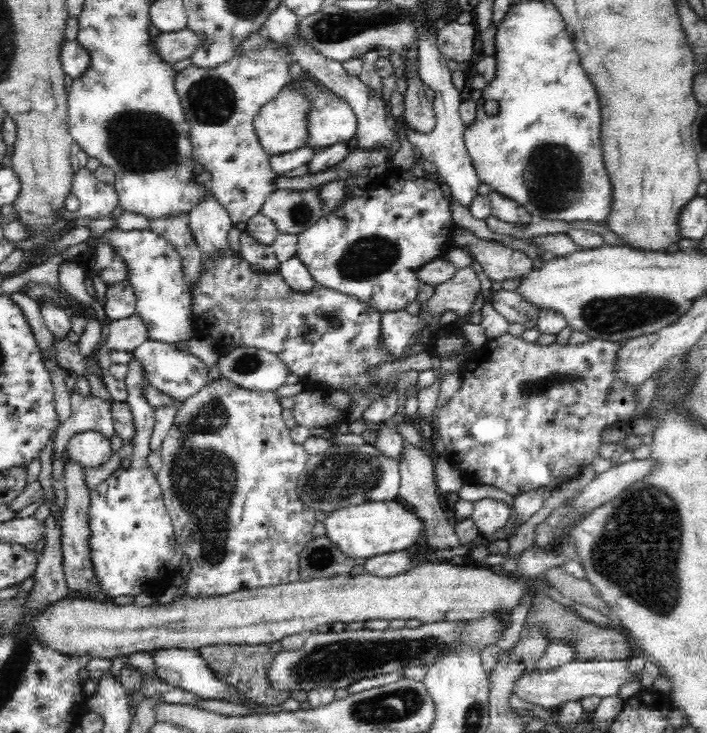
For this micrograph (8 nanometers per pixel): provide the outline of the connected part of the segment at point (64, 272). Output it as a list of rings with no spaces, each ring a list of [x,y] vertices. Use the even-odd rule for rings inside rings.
[[[64,261],[58,265],[60,286],[65,292],[70,292],[70,296],[86,308],[91,308],[100,322],[104,324],[108,315],[106,310],[98,301],[89,296],[85,289],[86,270],[77,261]]]

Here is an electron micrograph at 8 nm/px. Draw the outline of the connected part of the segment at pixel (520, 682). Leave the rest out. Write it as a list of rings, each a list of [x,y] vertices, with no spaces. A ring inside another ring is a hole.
[[[574,660],[552,669],[534,668],[524,672],[514,682],[512,692],[522,700],[536,706],[552,708],[566,701],[578,701],[581,698],[595,696],[618,696],[618,690],[632,680],[628,671],[628,660]]]

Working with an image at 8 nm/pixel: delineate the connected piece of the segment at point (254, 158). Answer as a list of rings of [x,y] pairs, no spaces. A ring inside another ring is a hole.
[[[271,41],[263,48],[236,53],[230,60],[216,65],[214,69],[200,69],[192,64],[184,71],[176,73],[174,86],[185,117],[190,122],[190,142],[194,162],[202,164],[204,170],[210,172],[209,188],[212,195],[228,211],[233,225],[241,227],[252,216],[262,212],[265,200],[277,190],[278,174],[270,168],[269,156],[256,136],[253,118],[262,106],[270,102],[291,80],[289,69],[292,63],[294,63],[292,56],[281,52],[277,44]]]

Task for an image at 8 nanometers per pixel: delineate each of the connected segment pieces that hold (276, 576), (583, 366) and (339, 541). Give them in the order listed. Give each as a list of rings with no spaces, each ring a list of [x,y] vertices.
[[[222,377],[213,381],[206,387],[194,393],[179,405],[179,410],[174,420],[174,425],[167,432],[161,444],[162,467],[156,477],[162,489],[163,501],[166,503],[167,511],[173,522],[175,539],[184,555],[188,557],[191,571],[187,579],[184,595],[188,598],[197,596],[213,597],[224,596],[242,590],[252,590],[256,588],[268,588],[278,584],[286,584],[299,580],[299,559],[307,544],[314,539],[314,524],[316,524],[315,511],[309,505],[302,504],[300,493],[297,492],[298,477],[304,470],[309,459],[309,454],[302,444],[294,444],[290,431],[284,424],[282,407],[278,401],[278,396],[293,398],[303,390],[301,383],[295,385],[282,384],[275,390],[264,390],[262,394],[252,394],[249,390],[236,390],[239,386],[228,379]]]
[[[502,334],[496,339],[487,340],[483,348],[474,354],[461,369],[461,387],[449,399],[450,401],[440,409],[439,417],[439,434],[441,440],[445,444],[446,456],[450,462],[458,465],[460,472],[462,472],[463,481],[467,484],[486,484],[486,486],[496,486],[504,492],[508,492],[513,497],[517,497],[525,492],[540,488],[548,488],[554,490],[562,483],[566,483],[572,478],[576,478],[588,464],[599,454],[600,438],[602,432],[608,426],[619,426],[626,428],[630,426],[635,418],[636,410],[638,409],[638,402],[636,401],[636,394],[638,394],[638,387],[630,387],[622,380],[616,377],[614,371],[614,364],[616,364],[616,357],[622,342],[611,342],[608,340],[592,339],[584,344],[550,344],[543,346],[537,342],[525,342],[521,336],[512,336],[510,334]]]
[[[366,501],[339,508],[326,514],[323,521],[326,529],[325,537],[332,542],[338,551],[350,559],[370,559],[382,554],[406,551],[422,534],[425,535],[425,523],[417,513],[402,504],[386,501]]]

